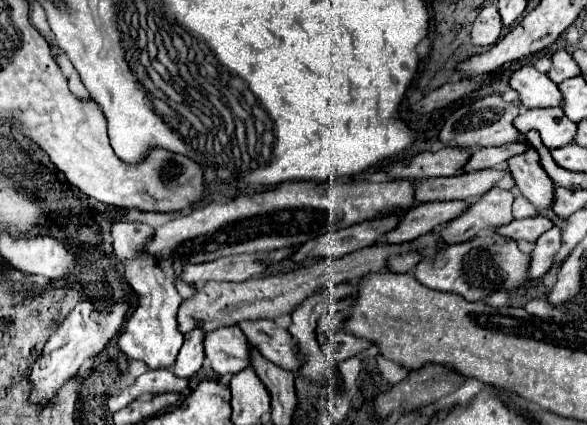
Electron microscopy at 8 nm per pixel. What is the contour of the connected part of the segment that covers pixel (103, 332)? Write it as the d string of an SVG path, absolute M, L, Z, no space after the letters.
M80 301L74 307L74 311L66 317L66 321L58 327L58 331L48 339L48 343L42 351L42 357L36 361L36 365L30 373L30 383L32 383L30 403L40 405L40 407L48 407L52 403L52 399L56 399L62 385L68 379L78 375L84 361L100 355L104 351L104 347L108 345L108 341L112 341L118 335L118 329L124 321L126 311L128 311L128 303L118 303L110 311L92 313L92 303L90 301Z

